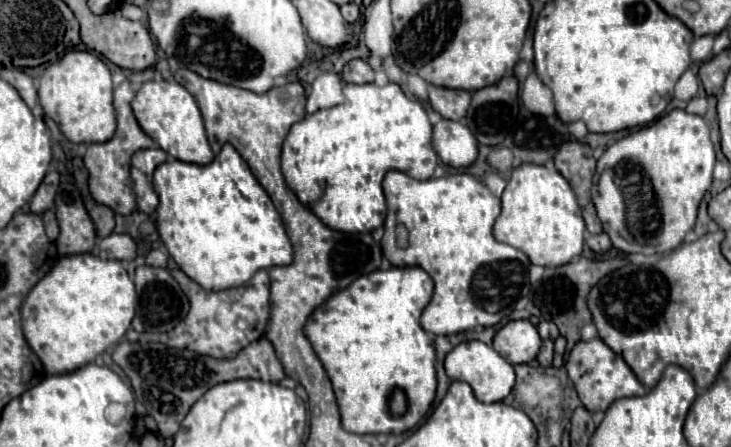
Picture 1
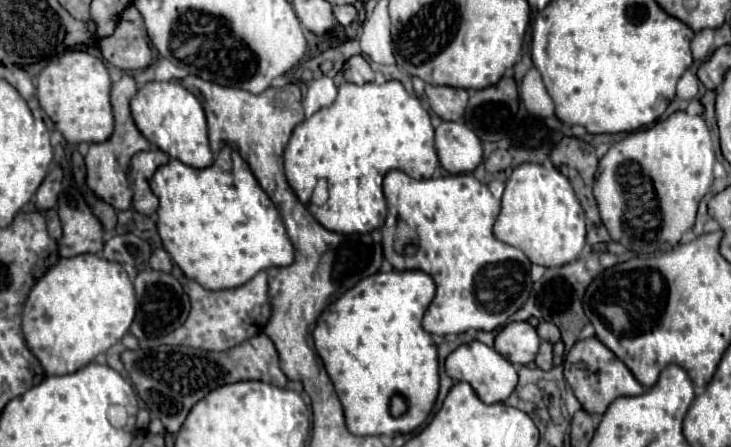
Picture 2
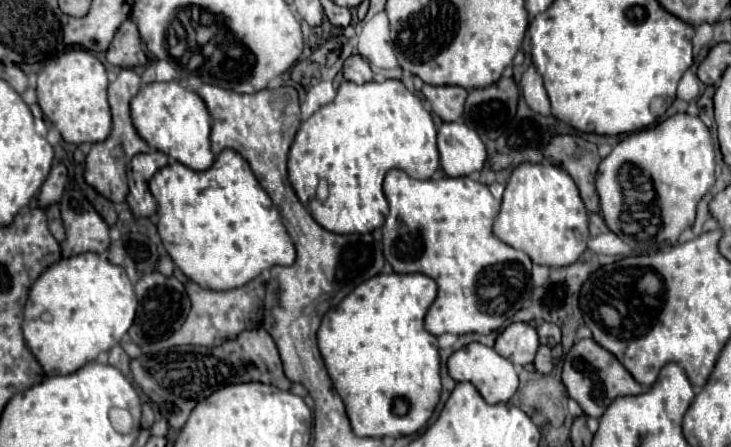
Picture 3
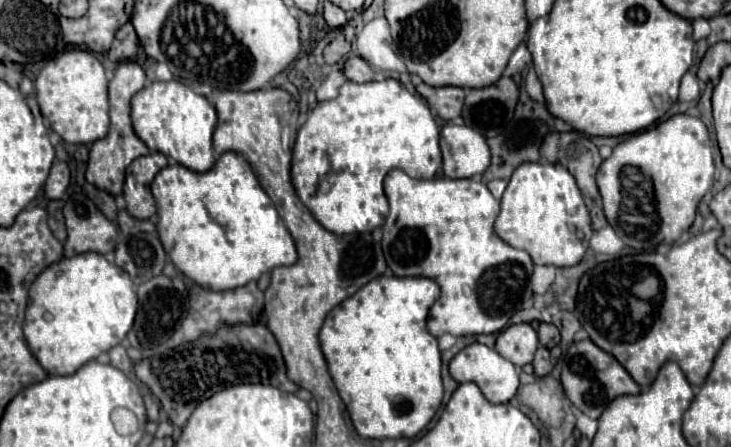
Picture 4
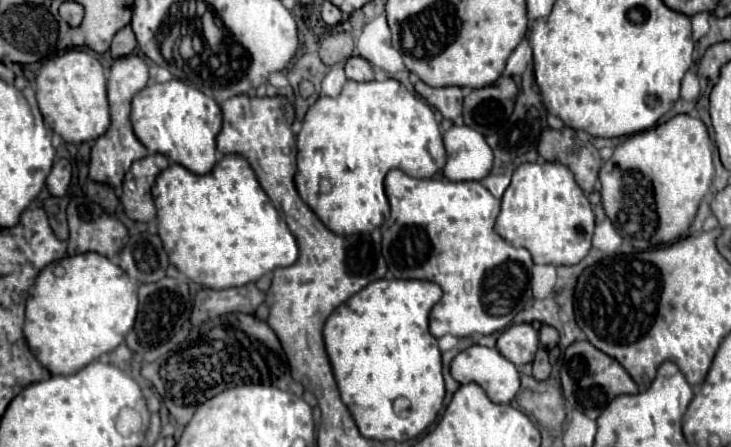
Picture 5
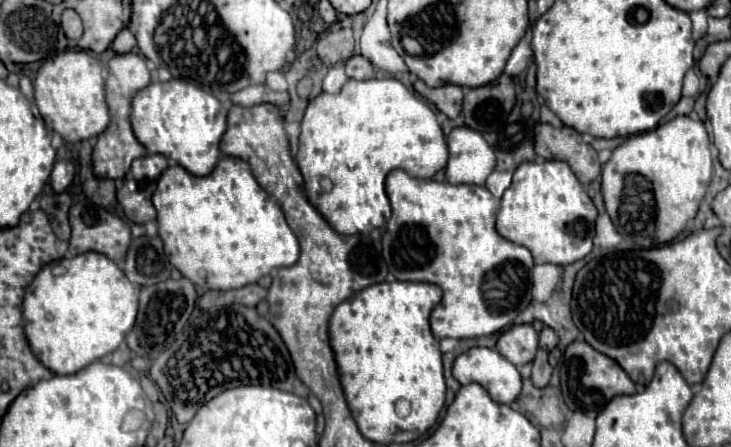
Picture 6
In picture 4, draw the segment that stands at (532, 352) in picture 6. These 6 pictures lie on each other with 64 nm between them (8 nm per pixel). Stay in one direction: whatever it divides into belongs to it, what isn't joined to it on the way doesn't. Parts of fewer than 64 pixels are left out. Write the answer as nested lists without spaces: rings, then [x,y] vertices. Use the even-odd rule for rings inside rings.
[[[512,324],[500,332],[496,352],[516,366],[532,362],[538,348],[538,334],[530,324]]]

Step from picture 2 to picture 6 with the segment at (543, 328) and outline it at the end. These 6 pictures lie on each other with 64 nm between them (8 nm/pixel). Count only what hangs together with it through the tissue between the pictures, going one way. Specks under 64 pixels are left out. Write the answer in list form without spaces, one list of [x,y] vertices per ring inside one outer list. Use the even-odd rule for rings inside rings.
[[[544,326],[544,330],[540,332],[540,348],[546,350],[546,352],[550,352],[552,348],[556,348],[556,344],[558,344],[558,336],[556,336],[556,332],[554,332],[552,328]]]

